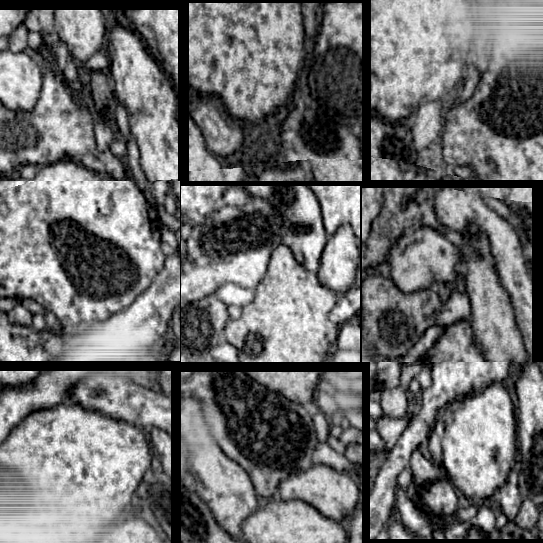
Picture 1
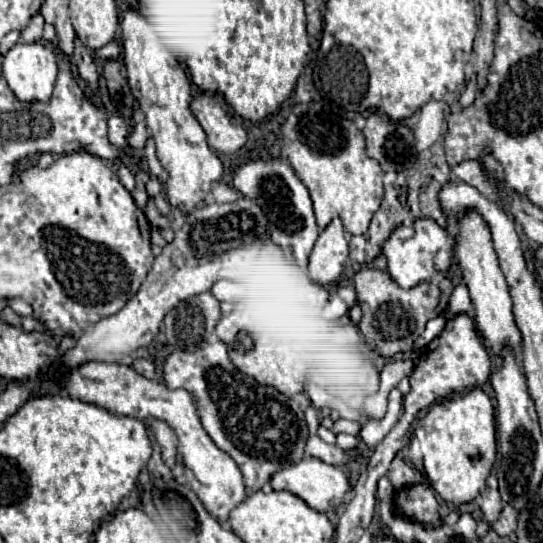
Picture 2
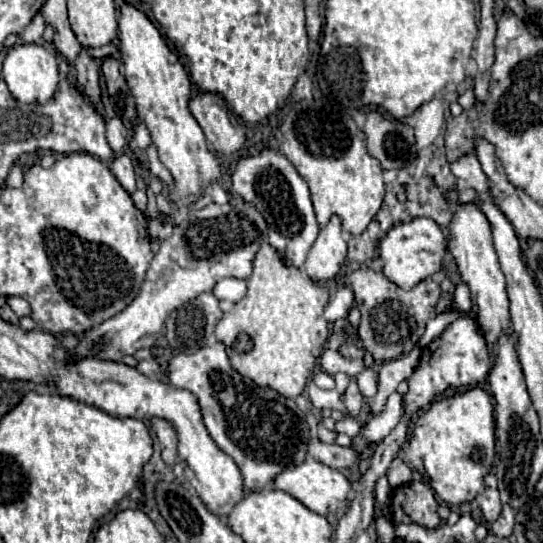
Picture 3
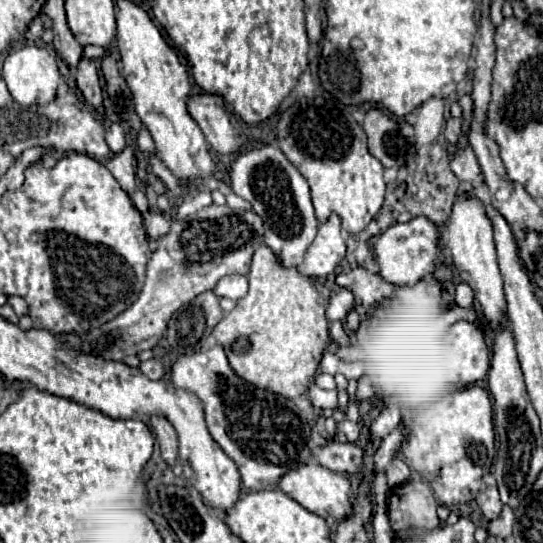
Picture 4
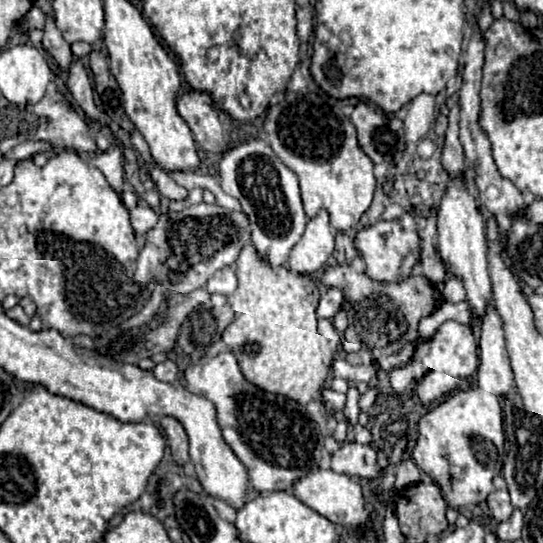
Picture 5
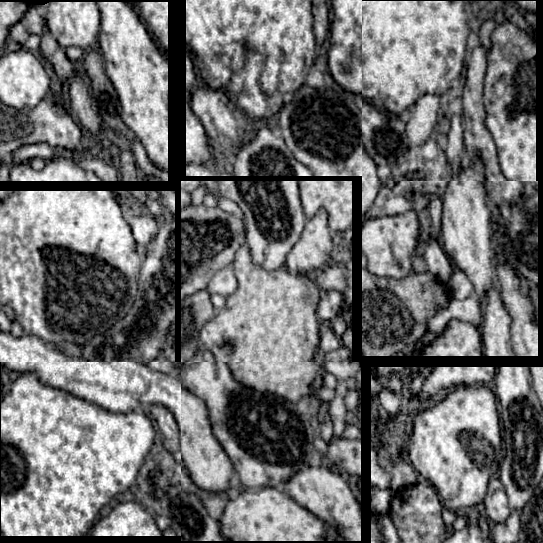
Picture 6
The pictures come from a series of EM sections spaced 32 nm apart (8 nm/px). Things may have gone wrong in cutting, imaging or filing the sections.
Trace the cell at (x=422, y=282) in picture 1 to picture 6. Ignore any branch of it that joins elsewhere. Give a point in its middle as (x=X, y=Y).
(x=392, y=243)

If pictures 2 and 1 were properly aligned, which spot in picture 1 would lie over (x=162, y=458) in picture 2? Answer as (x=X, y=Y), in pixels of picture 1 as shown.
(x=163, y=467)

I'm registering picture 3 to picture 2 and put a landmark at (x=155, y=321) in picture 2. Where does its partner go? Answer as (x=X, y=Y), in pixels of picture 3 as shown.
(x=155, y=321)

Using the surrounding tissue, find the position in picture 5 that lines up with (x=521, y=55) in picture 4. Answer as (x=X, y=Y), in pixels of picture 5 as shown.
(x=511, y=53)

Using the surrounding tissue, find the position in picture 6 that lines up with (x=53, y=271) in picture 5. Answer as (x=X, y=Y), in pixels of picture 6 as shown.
(x=36, y=278)

